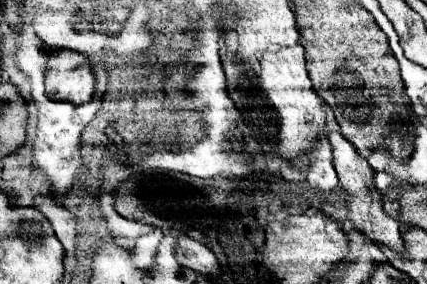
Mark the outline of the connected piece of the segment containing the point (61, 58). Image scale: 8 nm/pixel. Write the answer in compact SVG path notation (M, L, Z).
M52 51L46 75L46 93L74 105L88 103L96 93L96 79L88 57L74 51Z

